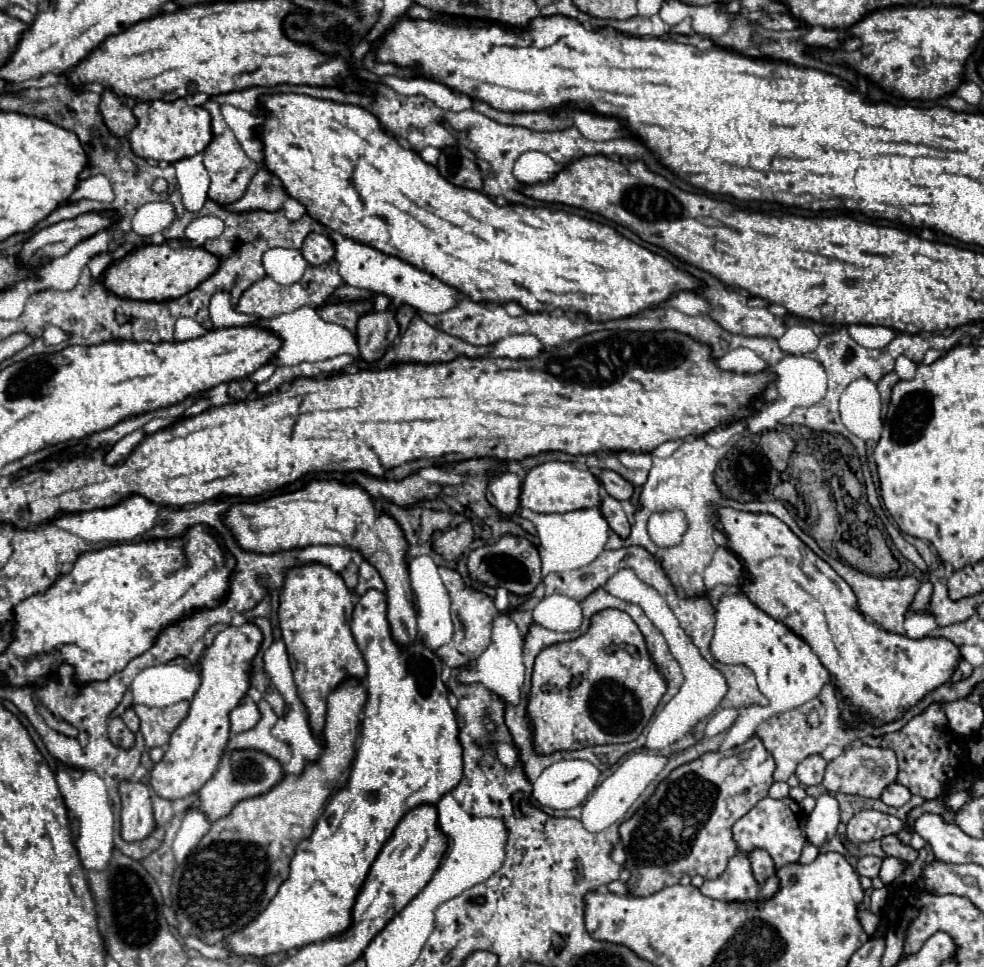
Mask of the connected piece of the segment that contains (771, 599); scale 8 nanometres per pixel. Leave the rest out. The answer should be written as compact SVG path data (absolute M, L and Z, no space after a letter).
M720 508L718 512L722 530L728 538L728 546L732 552L736 552L744 564L748 564L748 578L750 584L742 588L742 592L764 612L768 612L772 618L780 620L782 624L788 624L800 638L804 638L810 648L816 652L820 662L828 668L830 676L834 678L840 694L844 700L850 700L862 708L868 710L860 712L858 718L872 722L876 726L884 722L892 722L902 716L902 712L916 702L920 702L926 694L936 690L940 684L948 682L954 670L958 668L960 660L960 648L950 642L948 638L922 638L912 640L904 634L888 632L878 628L876 624L868 622L856 608L856 596L852 588L846 584L842 576L836 574L836 570L826 564L822 558L818 558L782 520L770 514L750 514L750 512L738 512L734 508Z

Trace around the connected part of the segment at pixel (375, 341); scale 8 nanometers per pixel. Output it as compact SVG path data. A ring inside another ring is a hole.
M394 310L362 314L356 330L360 358L366 362L378 360L386 352L386 348L392 346L398 334L400 334L400 328L398 328Z

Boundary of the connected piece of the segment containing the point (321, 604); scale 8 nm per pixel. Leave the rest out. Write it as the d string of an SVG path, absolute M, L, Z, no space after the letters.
M312 562L300 568L292 568L288 572L280 592L280 630L288 650L290 668L298 688L298 698L306 706L310 728L318 738L320 746L326 746L322 732L328 694L350 678L364 680L368 672L366 662L350 632L352 610L352 594L348 592L342 576L332 572L328 566Z

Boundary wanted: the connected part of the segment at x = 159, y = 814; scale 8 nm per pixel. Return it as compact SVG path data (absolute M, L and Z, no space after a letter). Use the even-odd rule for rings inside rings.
M152 790L152 804L154 804L154 818L156 818L156 824L158 826L164 826L166 822L172 820L174 812L172 812L172 802L158 796L154 790Z

